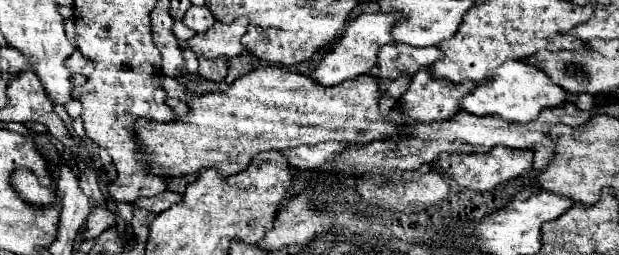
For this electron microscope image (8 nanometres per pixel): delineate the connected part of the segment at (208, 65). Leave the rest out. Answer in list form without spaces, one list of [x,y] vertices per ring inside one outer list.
[[[200,56],[200,68],[198,74],[206,80],[214,80],[214,82],[222,82],[226,78],[228,72],[228,60],[226,58],[204,58]]]

